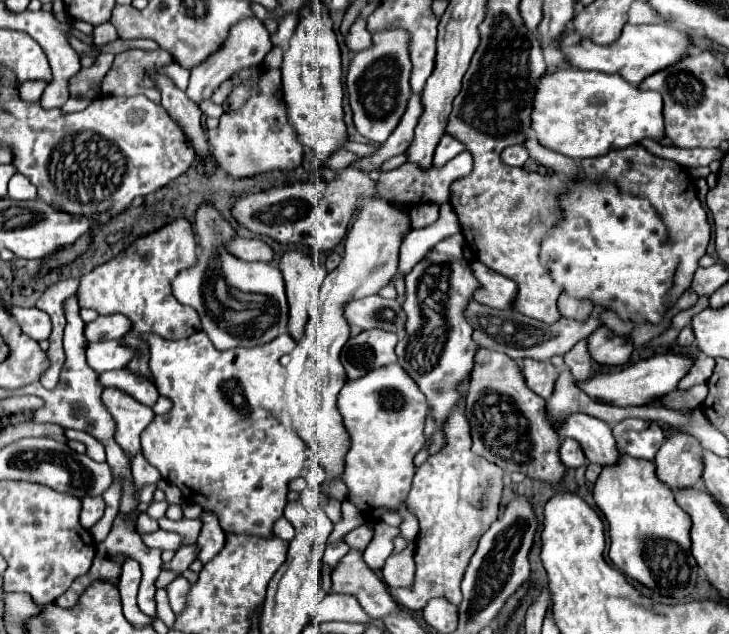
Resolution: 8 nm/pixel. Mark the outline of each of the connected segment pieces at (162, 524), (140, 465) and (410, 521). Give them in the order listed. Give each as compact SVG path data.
M166 516L158 520L159 527L165 531L173 531L185 537L185 545L191 545L197 541L197 535L201 531L201 521L199 519L183 518L179 521L169 520Z
M139 453L133 463L131 463L131 473L133 473L133 485L135 485L135 497L137 497L137 503L139 503L139 491L145 487L145 485L155 485L157 481L161 481L161 475L157 473L157 469L153 469L153 465L149 465L145 461L145 457Z
M405 505L399 507L399 515L403 515L403 525L399 527L399 529L401 529L401 535L403 535L407 541L415 541L415 537L417 537L417 533L419 533L417 517L411 515Z

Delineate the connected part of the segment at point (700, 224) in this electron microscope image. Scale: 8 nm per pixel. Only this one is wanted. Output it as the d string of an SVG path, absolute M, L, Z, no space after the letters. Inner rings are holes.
M639 143L629 145L625 149L611 149L603 157L583 159L581 169L589 181L599 181L603 177L609 177L623 189L623 193L649 197L651 205L659 211L663 223L669 229L669 235L675 239L675 245L679 249L679 259L681 259L679 269L675 273L675 283L669 291L669 301L673 305L683 295L683 291L689 289L693 273L699 267L697 263L705 255L705 249L711 239L711 227L707 223L707 213L701 207L701 201L697 197L695 179L679 163L655 157Z

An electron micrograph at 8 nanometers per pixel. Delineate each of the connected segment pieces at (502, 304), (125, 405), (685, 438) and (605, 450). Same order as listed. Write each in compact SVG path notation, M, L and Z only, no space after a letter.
M471 261L471 269L479 281L479 289L473 297L479 303L495 309L509 309L513 297L517 295L517 285L511 279L485 267L481 261Z
M105 389L101 401L115 419L115 441L131 461L139 453L139 435L153 421L155 413L117 389Z
M675 433L669 437L657 457L657 477L669 489L689 489L701 481L701 467L703 467L703 447L699 441L687 433Z
M573 413L557 429L557 435L577 439L585 451L585 457L595 465L609 467L619 463L621 453L613 441L611 427L597 417L585 413Z

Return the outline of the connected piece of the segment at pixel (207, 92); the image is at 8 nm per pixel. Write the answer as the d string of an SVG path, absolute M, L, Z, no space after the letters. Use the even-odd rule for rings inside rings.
M249 17L247 21L241 21L237 23L231 33L229 33L229 39L225 41L225 45L215 53L211 55L207 61L203 61L201 65L197 65L193 71L191 71L191 83L187 87L187 97L193 101L193 103L203 103L205 99L209 99L213 95L213 91L223 83L227 81L237 69L245 69L249 65L261 65L263 63L263 57L271 51L271 41L269 41L269 33L265 31L263 23L257 19L257 17Z

